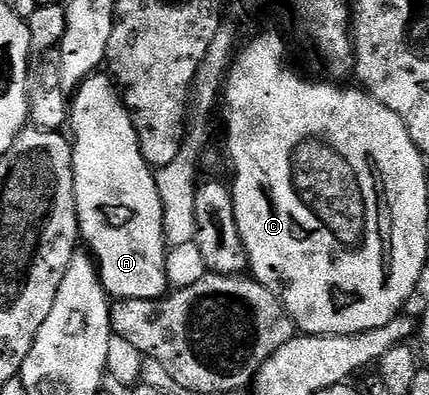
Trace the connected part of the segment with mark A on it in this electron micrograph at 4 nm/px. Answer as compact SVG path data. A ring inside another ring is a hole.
M91 74L89 79L83 79L81 87L77 88L76 94L70 103L70 117L68 120L68 131L72 136L72 170L74 171L74 185L76 189L76 212L79 214L79 229L81 231L81 242L90 246L93 262L96 264L99 279L102 280L102 288L107 296L115 300L125 301L128 299L161 299L167 294L168 284L166 282L166 257L168 254L168 244L163 235L162 207L160 193L157 192L159 180L154 177L155 172L144 161L138 134L134 128L134 122L130 119L130 113L126 110L126 105L122 101L119 88L109 74Z

